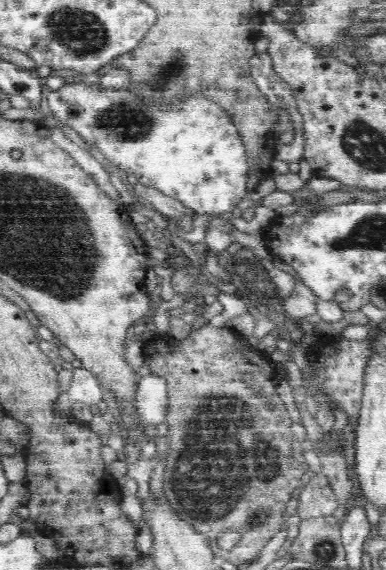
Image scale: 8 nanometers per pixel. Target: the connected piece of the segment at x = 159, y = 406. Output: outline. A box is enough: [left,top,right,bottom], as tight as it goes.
[133,374,166,426]

